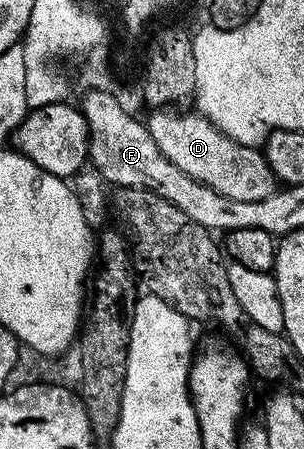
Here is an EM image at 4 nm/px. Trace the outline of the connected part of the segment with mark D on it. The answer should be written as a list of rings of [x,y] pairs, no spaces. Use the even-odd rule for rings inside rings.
[[[161,107],[147,117],[155,147],[159,147],[159,151],[179,167],[179,171],[191,175],[191,179],[211,187],[219,195],[227,195],[227,199],[243,199],[243,203],[267,199],[277,192],[279,182],[260,148],[231,139],[196,111],[185,112],[189,111]]]

